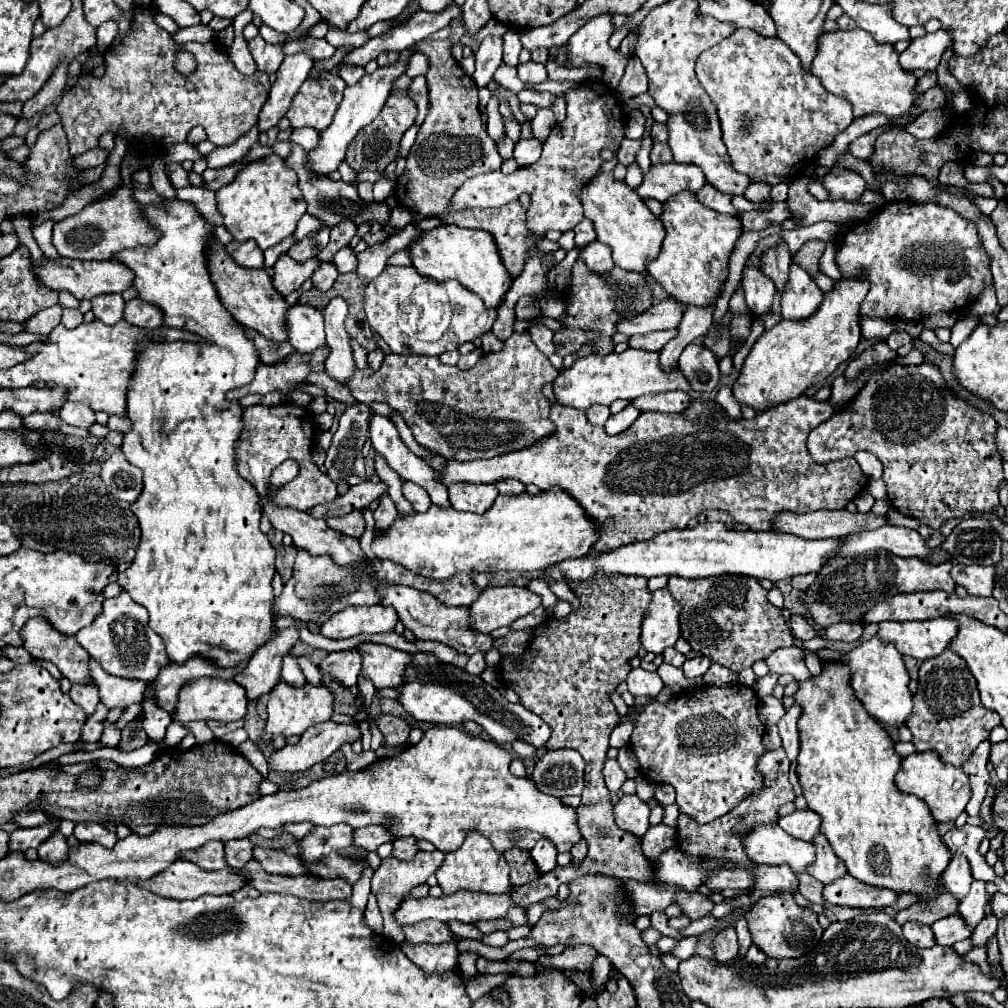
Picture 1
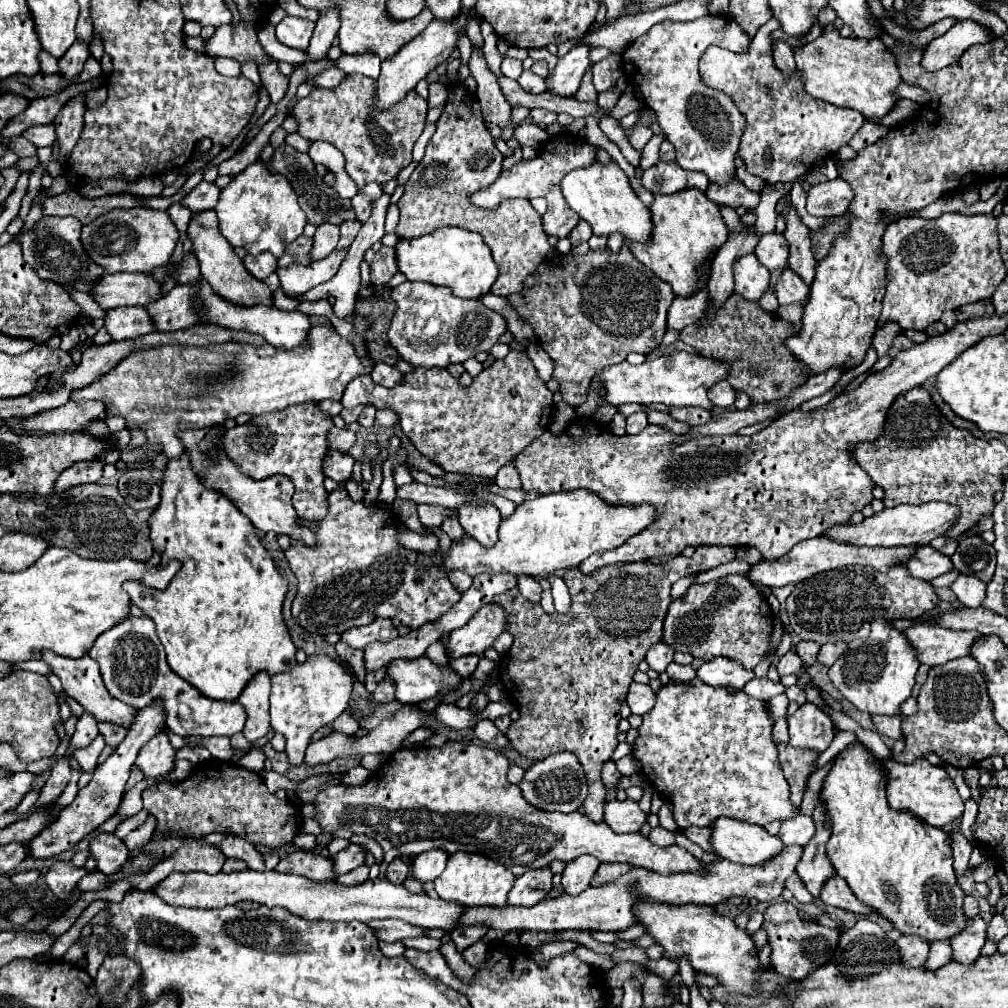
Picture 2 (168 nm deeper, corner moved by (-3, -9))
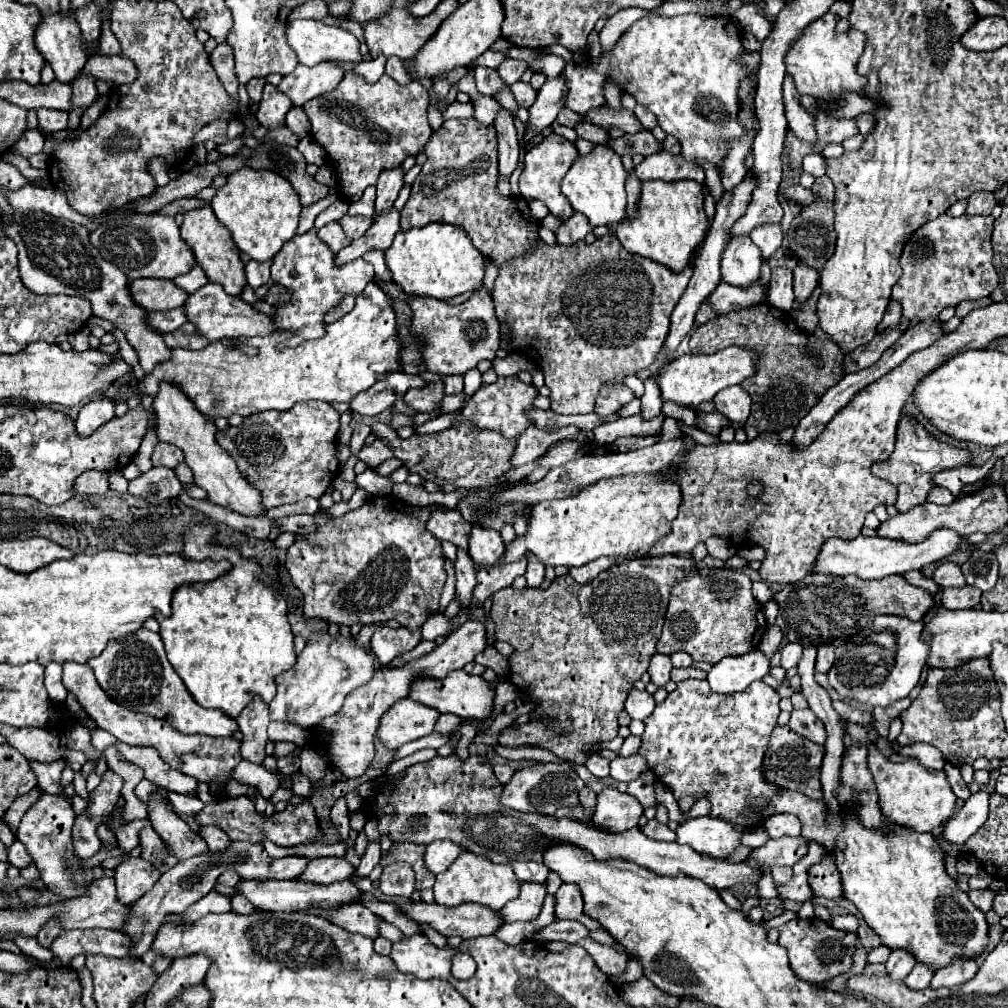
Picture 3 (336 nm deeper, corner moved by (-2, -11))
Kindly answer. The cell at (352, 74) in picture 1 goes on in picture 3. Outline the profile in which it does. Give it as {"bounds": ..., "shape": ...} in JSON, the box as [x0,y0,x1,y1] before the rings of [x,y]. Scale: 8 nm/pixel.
{"bounds":[278,62,344,106],"shape":[[[320,62],[314,68],[306,68],[298,64],[292,74],[282,78],[282,82],[278,84],[278,90],[288,94],[294,106],[302,106],[308,100],[334,90],[342,80],[342,76],[344,76],[344,70],[330,62]]]}

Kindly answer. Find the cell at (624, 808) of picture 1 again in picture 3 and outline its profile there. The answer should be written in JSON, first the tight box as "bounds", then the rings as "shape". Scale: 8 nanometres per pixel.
{"bounds":[594,786,642,832],"shape":[[[606,786],[598,794],[598,806],[594,812],[594,824],[608,832],[624,832],[638,826],[638,818],[642,816],[642,804],[630,794],[622,794],[612,786]]]}

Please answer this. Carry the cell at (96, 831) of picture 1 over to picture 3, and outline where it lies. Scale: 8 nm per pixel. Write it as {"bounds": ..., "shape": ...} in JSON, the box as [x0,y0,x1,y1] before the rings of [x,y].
{"bounds":[114,858,160,904],"shape":[[[126,858],[114,868],[114,880],[116,880],[116,892],[118,902],[132,904],[138,900],[146,890],[154,886],[160,872],[146,862],[144,858]]]}

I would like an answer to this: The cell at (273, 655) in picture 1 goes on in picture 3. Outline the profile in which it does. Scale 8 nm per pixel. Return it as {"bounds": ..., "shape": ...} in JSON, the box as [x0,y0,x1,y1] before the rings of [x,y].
{"bounds":[236,696,270,764],"shape":[[[254,696],[252,700],[254,702],[250,702],[240,712],[240,716],[236,720],[238,720],[240,732],[244,734],[244,738],[242,738],[242,758],[246,758],[254,764],[262,764],[262,760],[266,756],[264,746],[268,742],[266,728],[270,724],[268,704],[260,696]]]}

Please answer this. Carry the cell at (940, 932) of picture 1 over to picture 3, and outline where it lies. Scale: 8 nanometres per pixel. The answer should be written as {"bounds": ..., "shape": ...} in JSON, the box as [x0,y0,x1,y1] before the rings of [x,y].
{"bounds":[904,962,934,990],"shape":[[[918,962],[918,964],[912,968],[912,972],[906,976],[904,982],[906,982],[912,990],[922,990],[922,988],[926,988],[926,986],[930,984],[932,976],[934,976],[934,970],[932,970],[928,964]]]}

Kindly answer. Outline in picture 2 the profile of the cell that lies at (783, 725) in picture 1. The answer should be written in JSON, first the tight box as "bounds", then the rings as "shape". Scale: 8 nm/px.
{"bounds":[789,702,835,752],"shape":[[[807,702],[799,706],[799,710],[789,716],[789,744],[795,748],[813,748],[823,752],[835,738],[831,718],[817,708],[815,704]]]}

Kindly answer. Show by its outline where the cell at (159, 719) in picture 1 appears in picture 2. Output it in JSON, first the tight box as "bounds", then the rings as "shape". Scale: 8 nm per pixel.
{"bounds":[135,732,175,778],"shape":[[[159,732],[139,750],[135,768],[147,778],[165,778],[175,768],[175,760],[175,750],[171,748],[167,734]]]}

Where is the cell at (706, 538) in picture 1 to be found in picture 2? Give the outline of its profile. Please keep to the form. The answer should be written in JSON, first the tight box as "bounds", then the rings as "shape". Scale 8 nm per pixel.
{"bounds":[749,536,915,588],"shape":[[[819,536],[819,538],[811,538],[805,540],[801,544],[797,544],[789,554],[785,554],[781,560],[775,562],[767,562],[761,560],[757,566],[753,566],[749,570],[749,578],[755,582],[761,582],[769,588],[777,588],[777,586],[787,586],[787,584],[797,584],[799,580],[807,580],[819,572],[825,570],[835,570],[835,568],[845,568],[845,566],[871,566],[879,572],[887,572],[887,568],[905,564],[913,554],[915,554],[915,546],[903,546],[903,548],[873,548],[873,546],[855,546],[855,544],[847,544],[847,542],[837,542],[831,540],[829,536]]]}

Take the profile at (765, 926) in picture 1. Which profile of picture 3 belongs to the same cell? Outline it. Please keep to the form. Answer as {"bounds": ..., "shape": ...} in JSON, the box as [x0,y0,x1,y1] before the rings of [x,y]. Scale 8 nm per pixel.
{"bounds":[778,918,856,984],"shape":[[[794,918],[780,928],[778,944],[788,950],[790,968],[794,970],[794,974],[800,980],[810,982],[810,984],[822,984],[834,976],[850,970],[852,954],[856,950],[854,940],[856,940],[854,932],[836,930],[834,926],[830,926],[828,922],[822,922],[818,918],[812,918],[812,920]]]}

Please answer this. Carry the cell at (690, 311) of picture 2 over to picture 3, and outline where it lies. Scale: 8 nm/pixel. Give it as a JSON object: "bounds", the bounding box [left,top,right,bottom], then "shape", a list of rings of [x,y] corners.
{"bounds":[706,280,766,314],"shape":[[[760,280],[754,286],[750,286],[750,290],[738,290],[738,286],[720,282],[716,290],[706,298],[706,304],[716,314],[728,314],[732,310],[740,310],[744,306],[754,306],[762,302],[766,302],[766,296],[764,296],[764,286]]]}

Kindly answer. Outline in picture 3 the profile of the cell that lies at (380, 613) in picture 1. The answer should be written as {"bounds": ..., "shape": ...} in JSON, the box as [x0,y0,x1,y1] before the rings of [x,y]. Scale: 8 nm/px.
{"bounds":[372,626,420,664],"shape":[[[382,626],[372,636],[372,648],[382,664],[388,664],[392,658],[412,650],[420,642],[420,630],[410,632],[406,628],[392,630],[388,626]]]}

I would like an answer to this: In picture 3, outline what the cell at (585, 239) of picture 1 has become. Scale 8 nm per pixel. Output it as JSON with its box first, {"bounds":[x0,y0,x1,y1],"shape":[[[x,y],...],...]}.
{"bounds":[556,214,592,246],"shape":[[[574,214],[566,224],[562,224],[556,230],[556,238],[558,238],[558,244],[570,246],[570,244],[576,244],[578,240],[584,240],[588,232],[592,232],[588,218],[582,214]]]}

